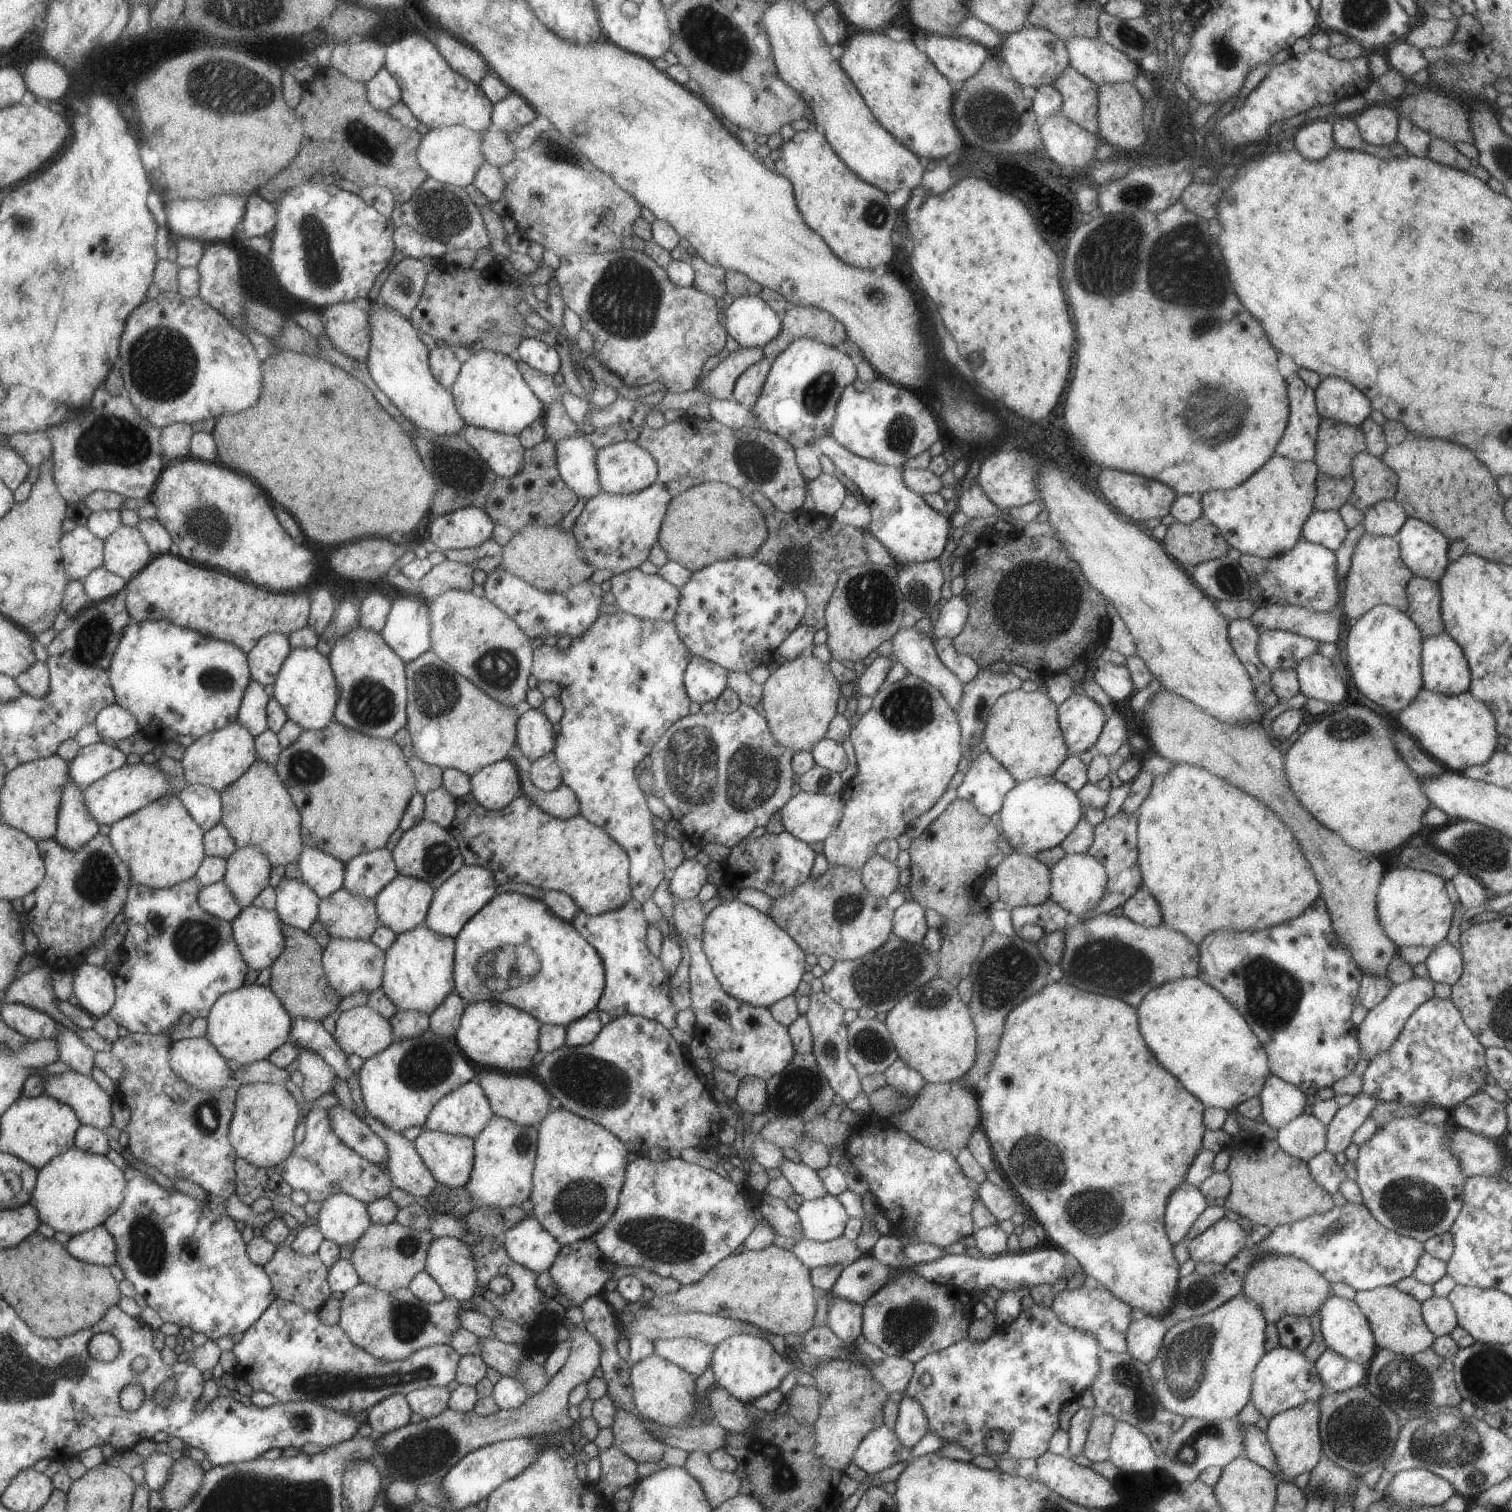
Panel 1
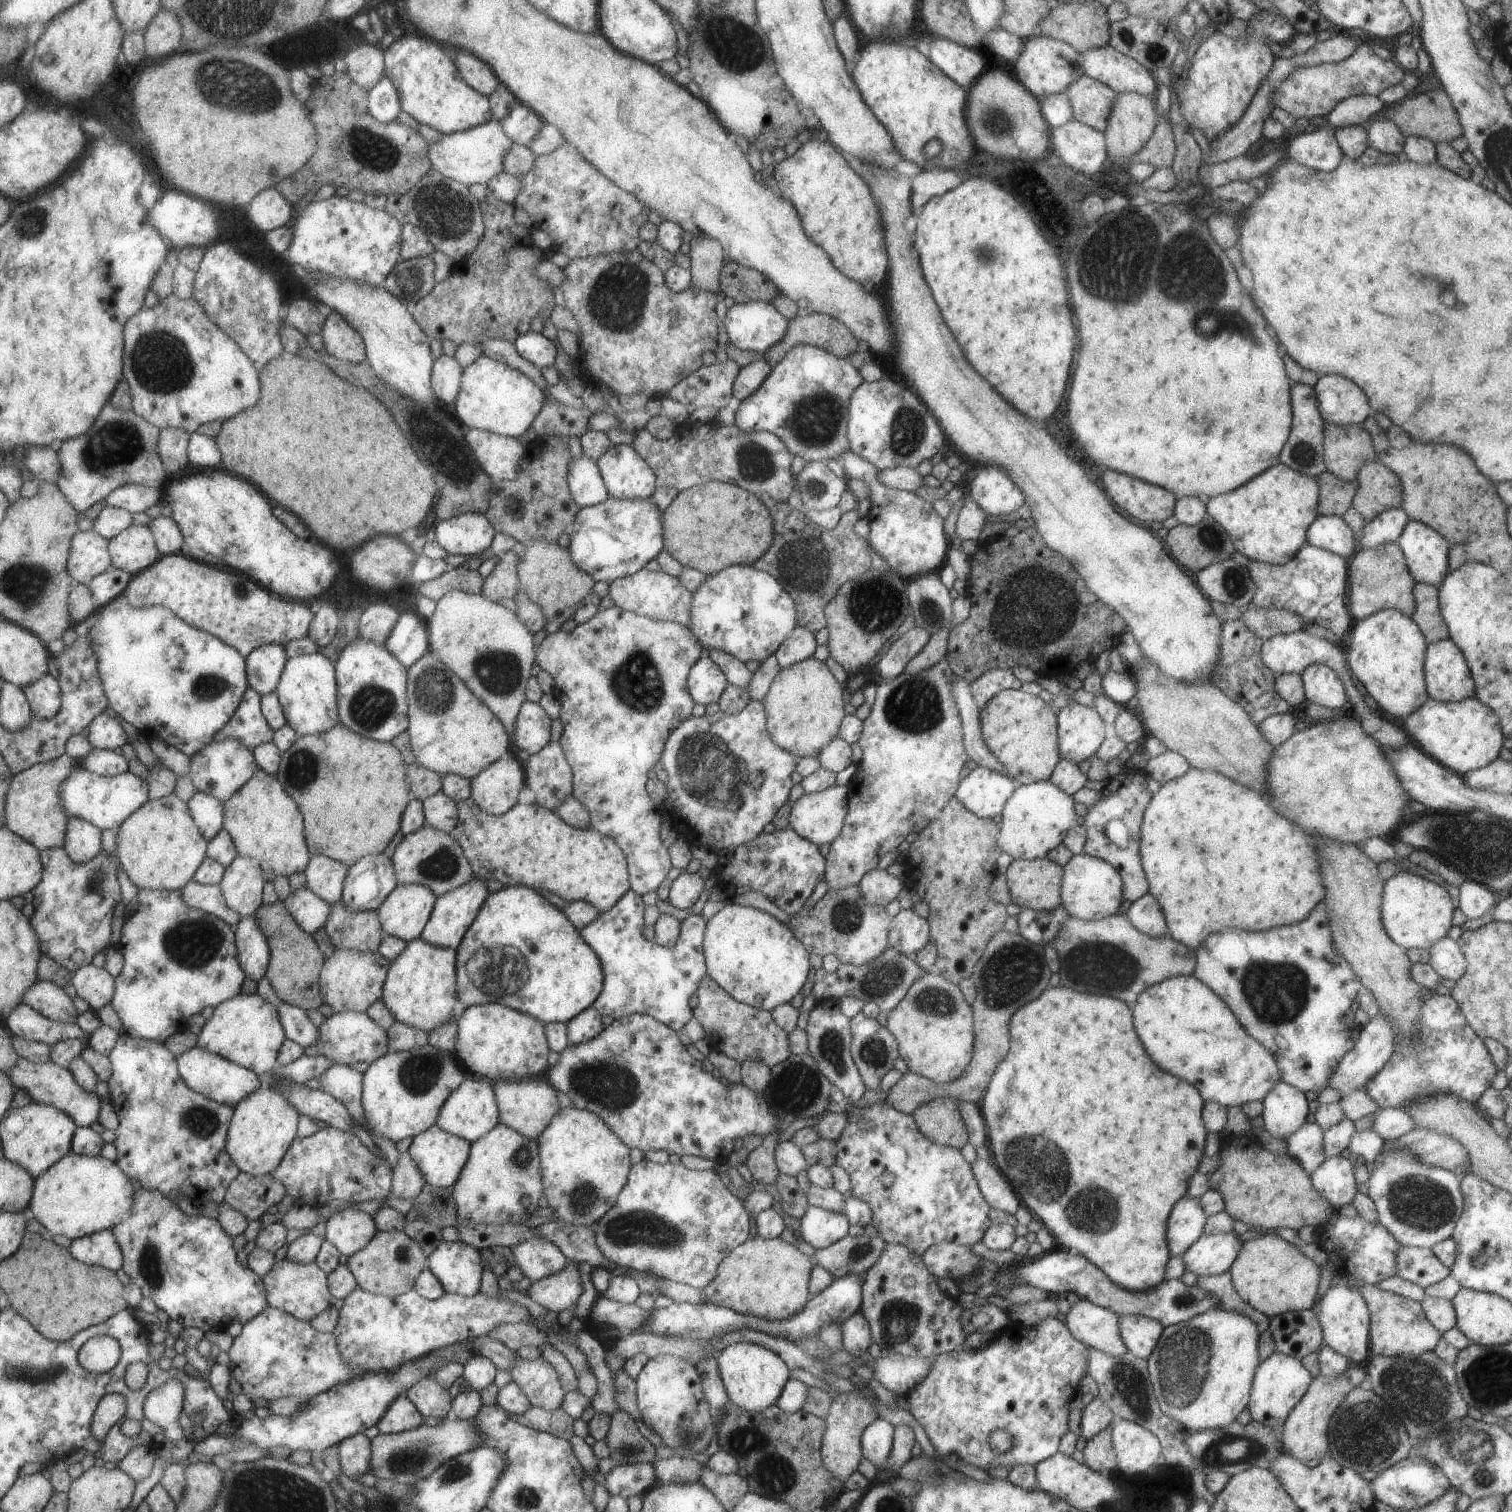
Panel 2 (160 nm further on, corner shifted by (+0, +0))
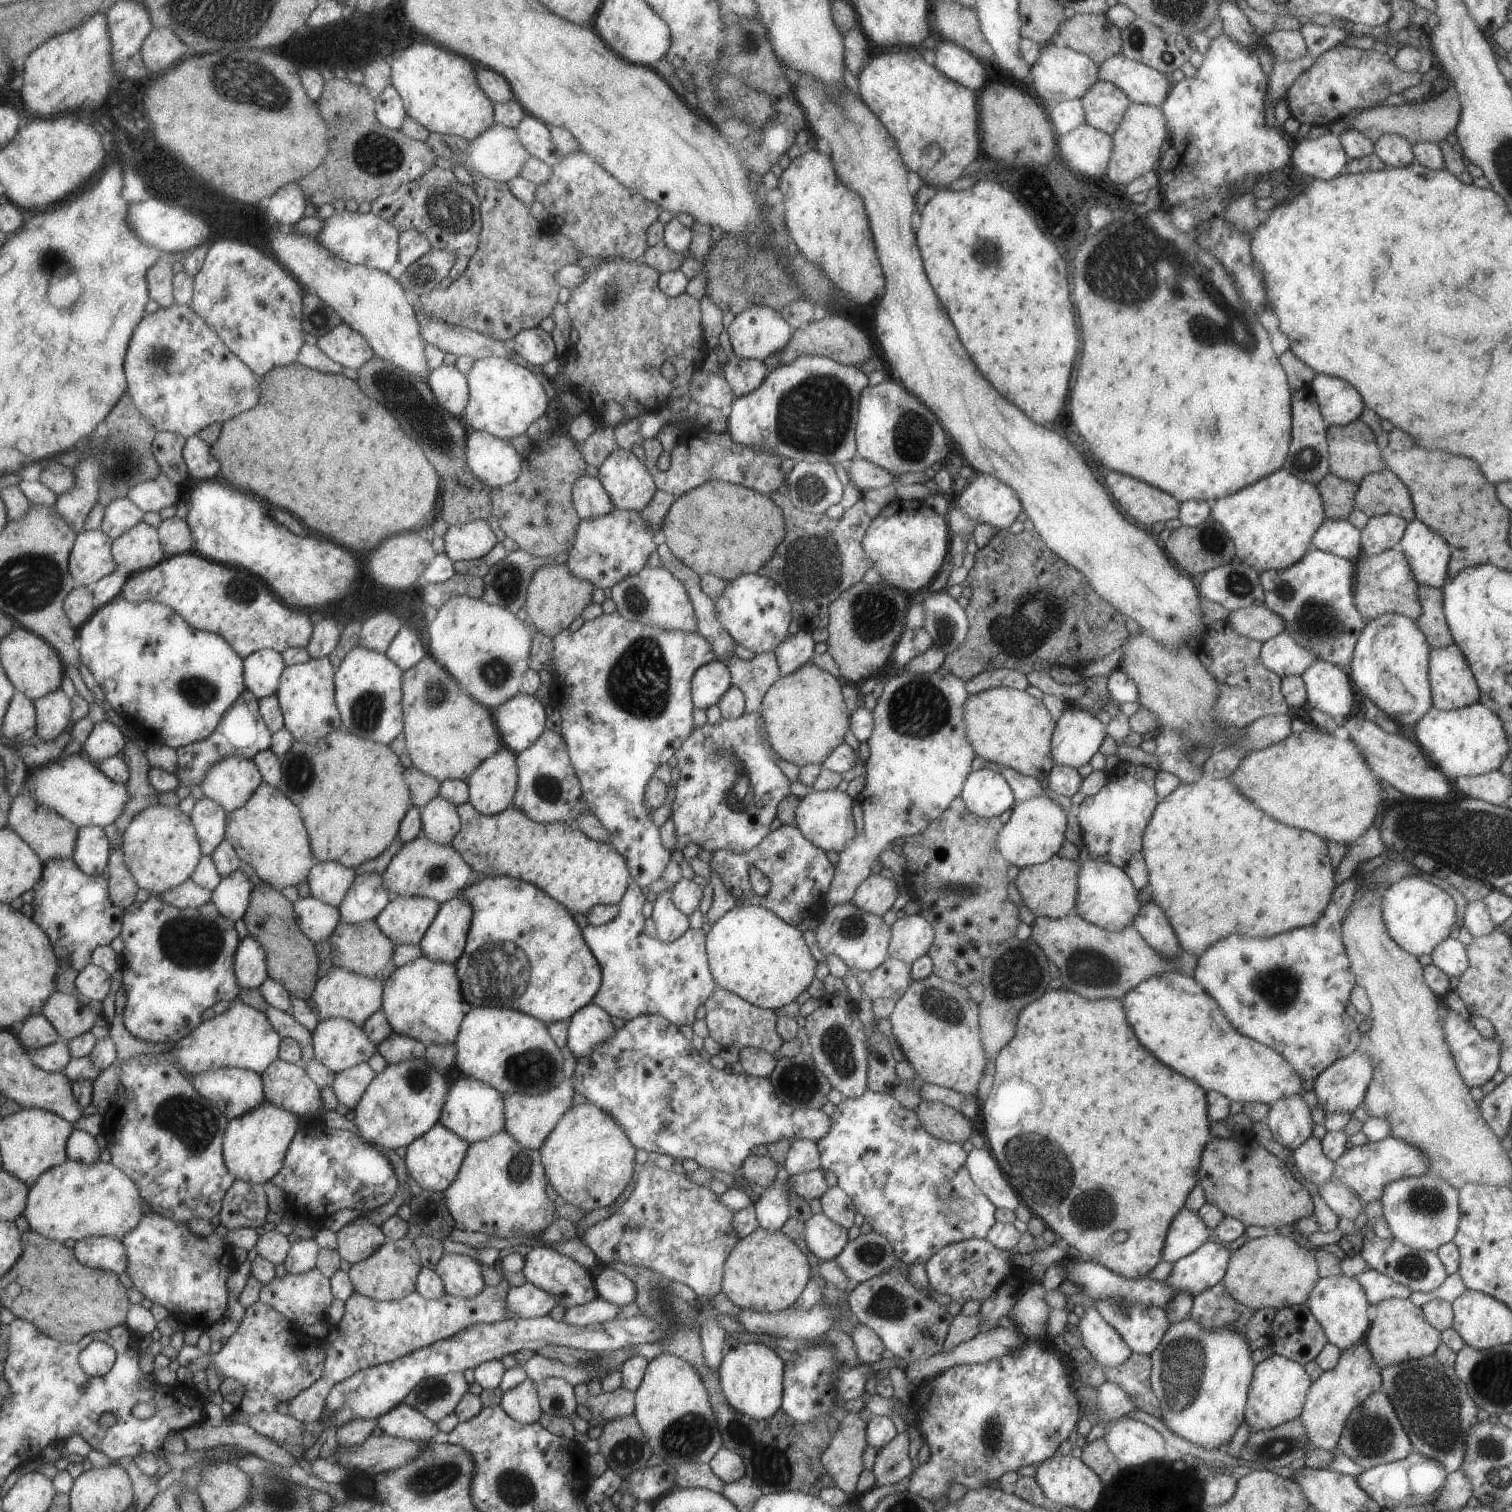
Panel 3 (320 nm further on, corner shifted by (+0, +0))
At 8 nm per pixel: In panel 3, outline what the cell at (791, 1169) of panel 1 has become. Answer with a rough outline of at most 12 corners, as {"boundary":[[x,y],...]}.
{"boundary":[[838,1187],[819,1198],[822,1214],[847,1231],[853,1226],[851,1200]]}

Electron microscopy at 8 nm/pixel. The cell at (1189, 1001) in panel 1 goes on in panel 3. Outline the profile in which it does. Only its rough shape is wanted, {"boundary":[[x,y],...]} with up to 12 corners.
{"boundary":[[1190,974],[1121,1000],[1137,1041],[1229,1102],[1302,1094]]}

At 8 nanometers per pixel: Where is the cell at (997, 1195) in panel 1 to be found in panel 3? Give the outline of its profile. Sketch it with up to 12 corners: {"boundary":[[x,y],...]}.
{"boundary":[[986,1147],[969,1150],[971,1181],[993,1206],[1021,1200]]}

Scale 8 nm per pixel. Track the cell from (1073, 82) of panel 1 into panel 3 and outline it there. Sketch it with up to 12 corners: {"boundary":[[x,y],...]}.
{"boundary":[[1097,80],[1079,99],[1092,128],[1113,134],[1130,101]]}

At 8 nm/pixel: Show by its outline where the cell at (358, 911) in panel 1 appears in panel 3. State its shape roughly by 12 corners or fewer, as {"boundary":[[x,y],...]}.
{"boundary":[[340,920],[333,967],[383,982],[394,945],[374,920]]}

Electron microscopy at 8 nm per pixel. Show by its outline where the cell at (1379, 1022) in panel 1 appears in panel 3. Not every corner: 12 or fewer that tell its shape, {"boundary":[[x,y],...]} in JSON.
{"boundary":[[1357,1048],[1315,1078],[1325,1114],[1351,1115],[1373,1076]]}

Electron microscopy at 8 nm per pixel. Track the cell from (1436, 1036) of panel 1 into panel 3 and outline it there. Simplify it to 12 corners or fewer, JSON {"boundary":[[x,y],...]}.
{"boundary":[[1442,1008],[1443,1040],[1468,1087],[1498,1071],[1496,1040]]}

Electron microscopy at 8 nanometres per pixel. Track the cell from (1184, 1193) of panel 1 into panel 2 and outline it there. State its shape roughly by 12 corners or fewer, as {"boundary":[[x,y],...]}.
{"boundary":[[1182,1196],[1166,1224],[1171,1257],[1202,1235],[1197,1199]]}

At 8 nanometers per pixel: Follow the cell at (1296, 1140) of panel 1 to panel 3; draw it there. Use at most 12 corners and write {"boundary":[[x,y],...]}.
{"boundary":[[1311,1136],[1290,1155],[1301,1176],[1317,1189],[1335,1162]]}

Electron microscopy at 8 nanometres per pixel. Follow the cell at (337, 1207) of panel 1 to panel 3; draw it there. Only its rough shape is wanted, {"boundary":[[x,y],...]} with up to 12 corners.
{"boundary":[[360,1216],[336,1233],[335,1250],[353,1265],[386,1240]]}

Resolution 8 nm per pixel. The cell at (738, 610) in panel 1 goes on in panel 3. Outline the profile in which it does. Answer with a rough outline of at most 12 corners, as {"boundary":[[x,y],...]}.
{"boundary":[[756,573],[713,602],[722,629],[755,655],[788,636],[781,586]]}

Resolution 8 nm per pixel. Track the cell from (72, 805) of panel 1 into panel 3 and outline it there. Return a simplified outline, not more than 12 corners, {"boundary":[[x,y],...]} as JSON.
{"boundary":[[98,825],[80,828],[74,861],[107,876],[111,850]]}

